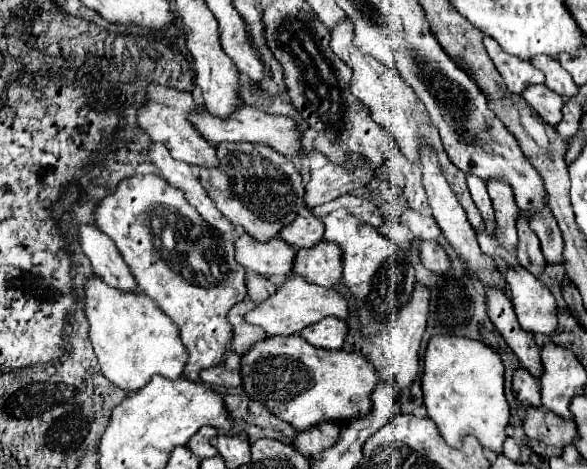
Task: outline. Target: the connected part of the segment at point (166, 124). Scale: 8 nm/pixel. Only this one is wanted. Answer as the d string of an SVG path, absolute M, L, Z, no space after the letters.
M148 85L148 103L142 109L138 109L138 123L152 137L152 141L164 143L174 159L186 161L196 167L216 167L218 165L216 145L208 143L198 133L198 129L186 119L198 107L200 105L188 91L176 91L162 85Z

